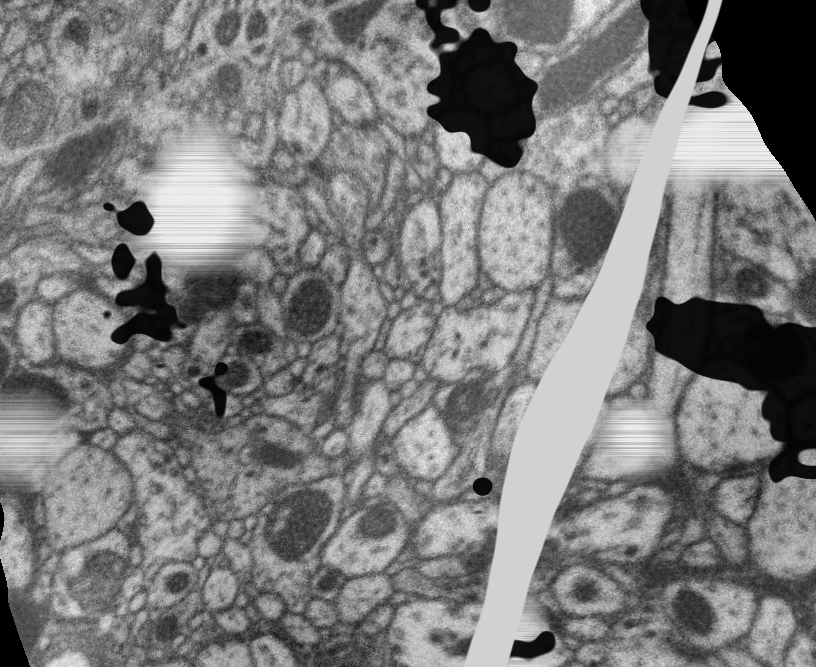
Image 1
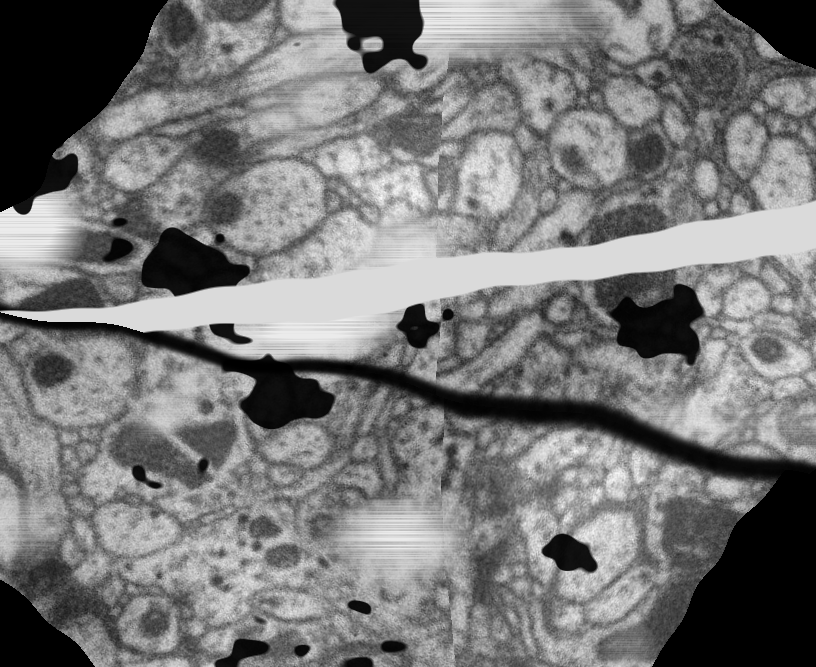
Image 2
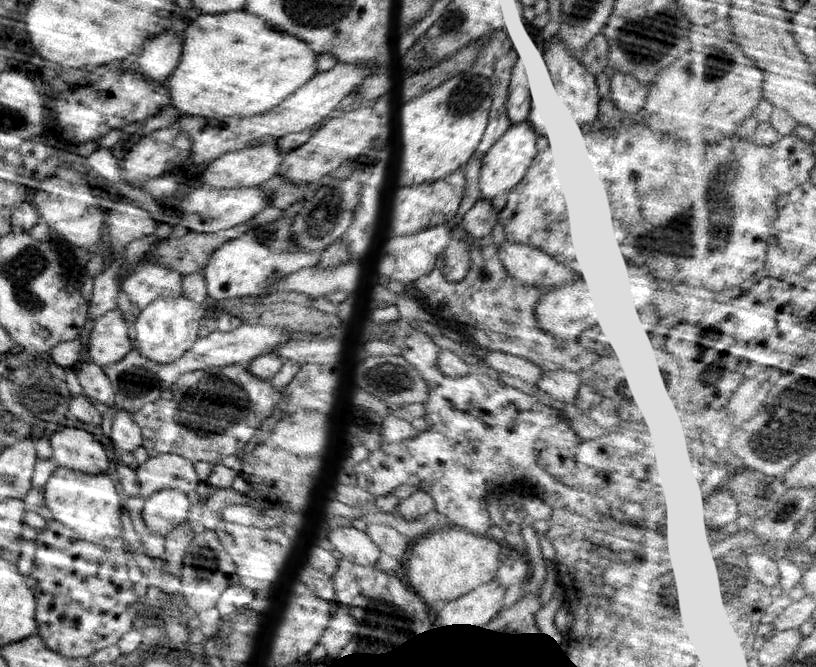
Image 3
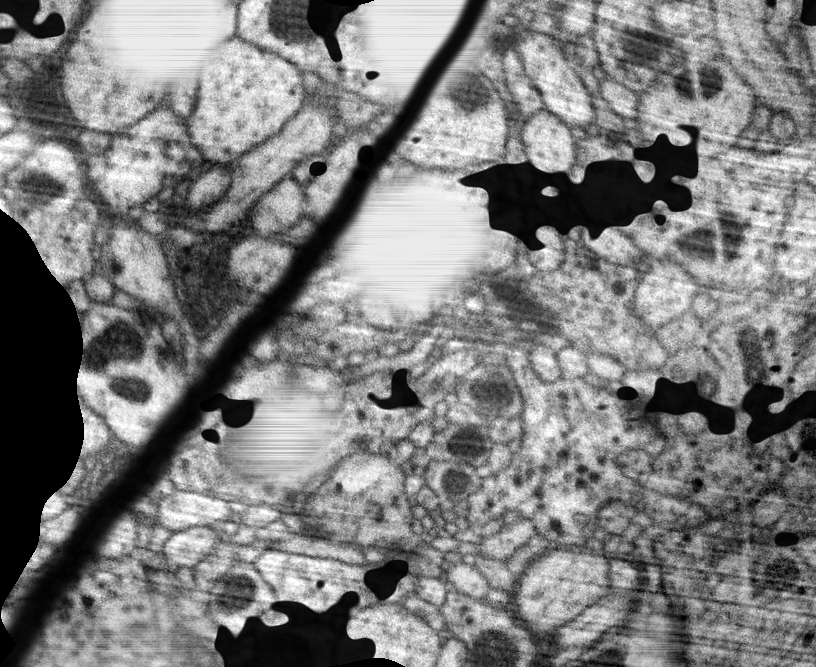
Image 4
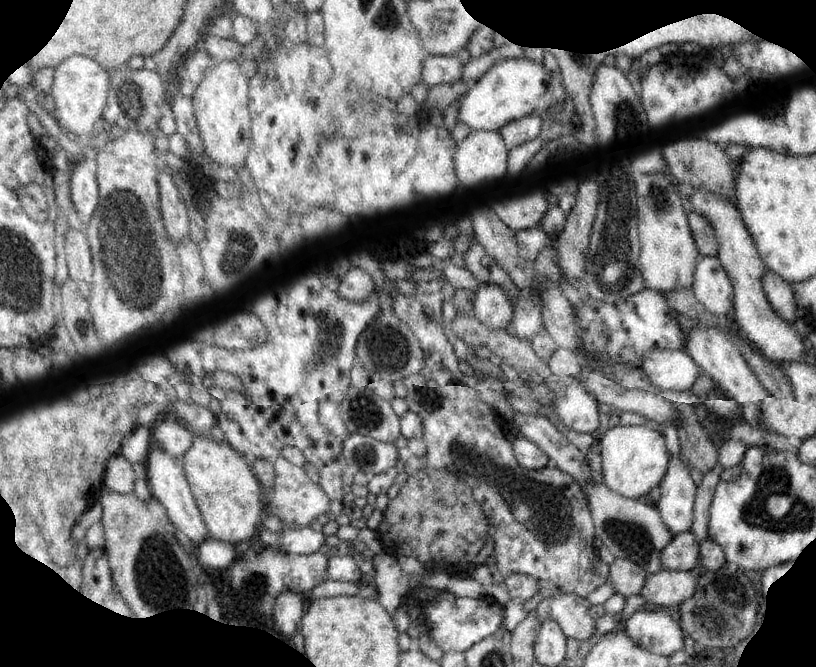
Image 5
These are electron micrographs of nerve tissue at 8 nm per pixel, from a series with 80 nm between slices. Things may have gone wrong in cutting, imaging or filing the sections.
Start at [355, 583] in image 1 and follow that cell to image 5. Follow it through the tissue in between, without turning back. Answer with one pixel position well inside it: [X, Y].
[678, 489]

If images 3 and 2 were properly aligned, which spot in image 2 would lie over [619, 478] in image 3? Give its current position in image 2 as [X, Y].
[408, 587]

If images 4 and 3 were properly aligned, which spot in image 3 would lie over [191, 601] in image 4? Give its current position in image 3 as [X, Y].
[165, 576]

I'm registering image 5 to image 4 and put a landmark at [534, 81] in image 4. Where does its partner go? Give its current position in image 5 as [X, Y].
[511, 115]

